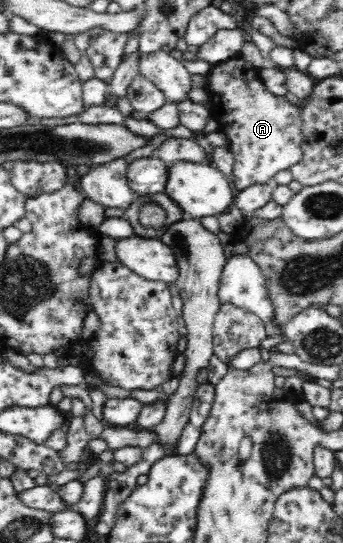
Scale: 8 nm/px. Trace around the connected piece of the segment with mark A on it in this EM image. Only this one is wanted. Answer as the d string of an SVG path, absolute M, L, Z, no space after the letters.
M237 55L221 64L213 65L206 74L206 91L212 106L210 116L219 124L219 130L225 133L230 141L230 150L234 156L233 181L235 192L242 191L248 186L259 184L273 184L273 176L281 170L290 169L302 159L301 143L302 118L299 106L289 103L286 97L277 96L267 87L260 76L259 69L251 62L239 58Z

